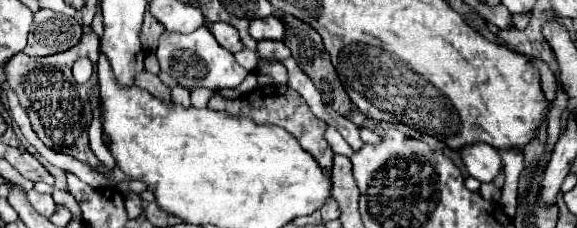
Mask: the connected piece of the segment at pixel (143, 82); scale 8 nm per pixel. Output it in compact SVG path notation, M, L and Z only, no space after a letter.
M143 70L143 72L137 74L135 84L137 84L139 88L149 90L155 98L161 98L163 102L171 102L171 88L165 86L165 84L163 84L155 74L149 74L147 70Z

